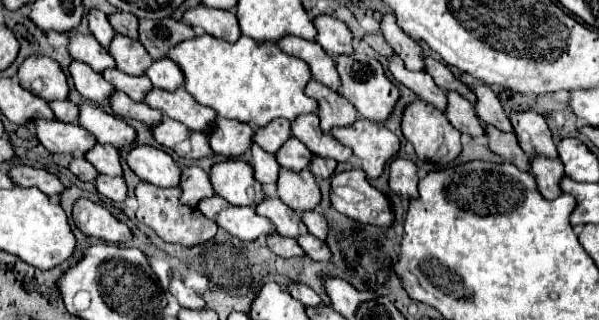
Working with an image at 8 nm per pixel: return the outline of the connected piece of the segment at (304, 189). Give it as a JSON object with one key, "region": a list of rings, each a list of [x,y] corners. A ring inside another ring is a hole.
{"region":[[[281,169],[277,181],[277,197],[297,213],[313,211],[321,201],[319,185],[309,169],[301,173]]]}

